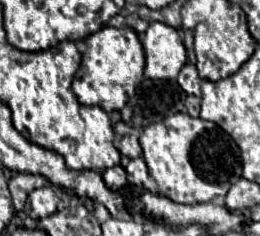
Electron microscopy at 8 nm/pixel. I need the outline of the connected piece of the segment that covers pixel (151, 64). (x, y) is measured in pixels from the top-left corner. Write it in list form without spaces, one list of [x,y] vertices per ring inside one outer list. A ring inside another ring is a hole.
[[[150,22],[148,30],[144,32],[142,46],[144,46],[144,54],[146,54],[144,76],[150,80],[176,80],[180,68],[186,64],[186,48],[180,40],[178,30],[164,22]]]

